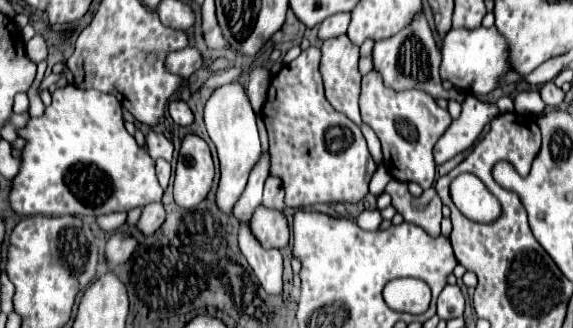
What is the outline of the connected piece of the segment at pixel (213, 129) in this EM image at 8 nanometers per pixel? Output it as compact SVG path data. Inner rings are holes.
M239 80L223 84L221 88L217 88L211 94L211 98L205 104L205 126L207 126L209 138L213 140L213 144L217 148L219 164L221 164L221 180L219 180L219 188L217 188L217 206L223 212L231 212L235 202L239 200L241 192L245 190L251 168L257 164L257 160L261 156L261 142L259 142L255 112L251 108L245 86Z

